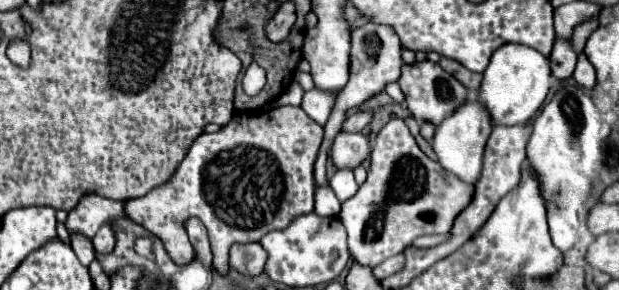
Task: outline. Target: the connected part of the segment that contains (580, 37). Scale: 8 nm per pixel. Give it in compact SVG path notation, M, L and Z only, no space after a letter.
M589 20L589 22L581 24L581 26L575 30L575 34L573 34L573 50L575 50L577 56L583 52L583 46L585 46L585 42L587 42L589 34L591 34L597 26L599 26L597 20Z

